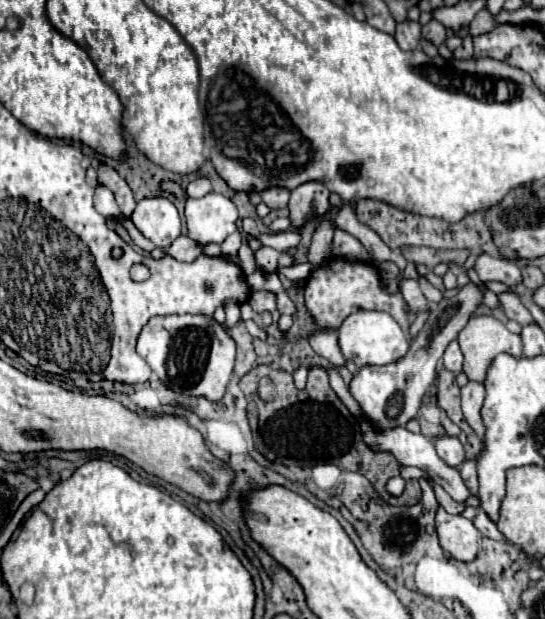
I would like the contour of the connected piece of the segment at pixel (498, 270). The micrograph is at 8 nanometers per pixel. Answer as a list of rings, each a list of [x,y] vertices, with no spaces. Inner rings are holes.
[[[481,254],[479,262],[481,262],[479,278],[483,282],[497,280],[497,282],[503,282],[507,286],[515,286],[515,284],[521,282],[521,270],[511,260],[503,260],[503,258],[493,258],[489,254]]]

